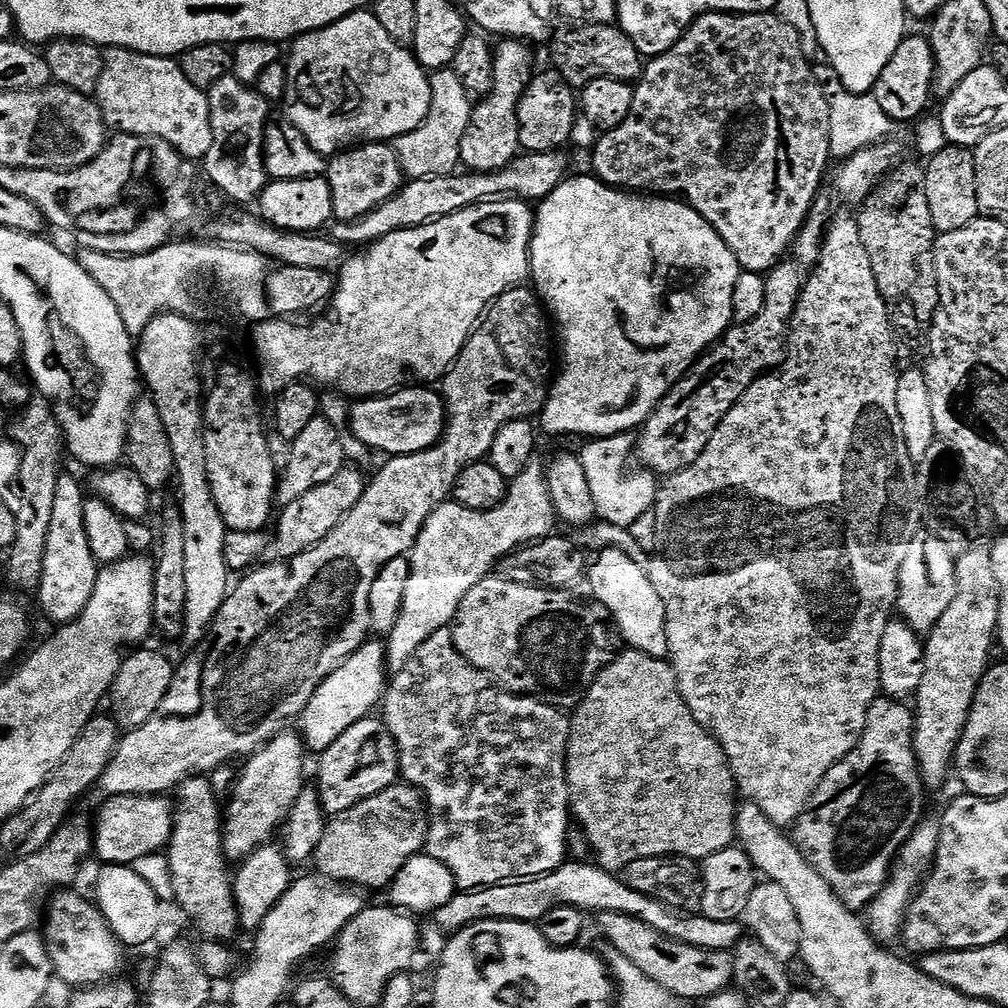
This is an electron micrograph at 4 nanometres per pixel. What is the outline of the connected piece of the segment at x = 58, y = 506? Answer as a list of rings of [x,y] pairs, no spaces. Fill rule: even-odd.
[[[68,472],[61,473],[55,483],[53,515],[43,548],[42,578],[36,591],[43,614],[53,624],[73,623],[86,608],[97,582],[100,568],[90,552],[82,517],[85,499],[79,482]]]

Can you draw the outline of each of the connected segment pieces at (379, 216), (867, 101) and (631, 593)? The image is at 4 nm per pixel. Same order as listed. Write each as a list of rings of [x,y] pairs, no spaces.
[[[560,150],[529,152],[518,155],[512,163],[505,168],[498,169],[497,172],[464,170],[459,174],[447,176],[409,179],[399,192],[395,192],[389,200],[382,202],[382,206],[370,210],[370,214],[357,220],[333,223],[330,236],[337,244],[367,246],[375,240],[386,238],[386,234],[417,228],[432,220],[446,218],[458,210],[466,210],[475,204],[486,204],[489,200],[511,198],[525,202],[539,202],[545,200],[559,184],[564,183],[569,175],[568,161],[569,157]]]
[[[828,62],[816,64],[814,71],[816,81],[822,86],[822,94],[826,94],[826,106],[830,106],[830,150],[837,161],[848,160],[854,154],[866,150],[875,144],[882,144],[893,139],[892,136],[898,128],[897,121],[891,120],[878,106],[878,98],[875,94],[864,95],[851,93],[842,84],[841,78]]]
[[[610,548],[595,553],[593,562],[586,572],[586,584],[592,587],[591,595],[612,616],[619,639],[624,640],[629,649],[645,652],[659,660],[668,655],[666,638],[666,606],[658,598],[658,590],[650,582],[647,572],[637,566],[620,549]]]

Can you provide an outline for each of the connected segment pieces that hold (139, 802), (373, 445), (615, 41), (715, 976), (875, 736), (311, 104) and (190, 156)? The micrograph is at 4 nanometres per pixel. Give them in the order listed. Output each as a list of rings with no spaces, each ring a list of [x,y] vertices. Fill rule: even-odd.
[[[109,796],[100,808],[100,821],[94,824],[94,856],[107,864],[132,863],[143,855],[167,849],[172,833],[173,805],[159,796]]]
[[[405,386],[386,396],[373,396],[353,403],[350,408],[350,431],[359,438],[373,453],[385,452],[385,457],[405,456],[421,452],[439,444],[444,435],[446,413],[444,401],[439,391],[431,392],[428,386]]]
[[[584,24],[577,32],[568,32],[560,36],[552,44],[551,67],[571,84],[573,89],[579,90],[598,78],[614,78],[618,82],[632,84],[639,81],[644,73],[645,57],[630,42],[628,35],[619,27],[612,24]]]
[[[599,913],[600,932],[603,939],[614,950],[619,950],[625,958],[630,958],[642,974],[646,974],[653,982],[658,982],[662,990],[673,997],[681,996],[684,1000],[703,1002],[719,992],[729,991],[734,984],[734,962],[732,952],[715,952],[702,950],[698,946],[690,946],[686,942],[678,942],[634,918],[630,914]]]
[[[878,698],[875,700],[866,714],[864,733],[860,741],[854,746],[854,750],[850,750],[850,754],[846,754],[844,760],[839,760],[838,763],[824,775],[822,782],[816,787],[816,793],[812,795],[811,810],[805,811],[804,815],[799,816],[795,824],[791,825],[790,835],[792,841],[798,846],[798,850],[807,858],[810,862],[810,866],[814,866],[814,870],[818,870],[818,874],[822,874],[822,878],[826,878],[826,882],[830,882],[834,894],[838,894],[838,898],[847,908],[864,910],[867,909],[868,905],[874,902],[874,898],[878,898],[878,894],[881,890],[888,885],[888,878],[892,875],[892,865],[895,864],[896,858],[900,854],[901,846],[912,837],[912,831],[919,826],[921,820],[925,819],[924,792],[926,793],[926,785],[924,777],[920,774],[920,764],[916,760],[916,747],[914,746],[914,738],[912,737],[915,731],[916,718],[913,709],[909,707],[907,703],[891,698]]]
[[[371,10],[352,12],[317,32],[298,36],[291,41],[290,48],[292,53],[286,56],[288,85],[282,112],[311,142],[314,150],[336,154],[345,146],[393,142],[414,131],[427,118],[432,96],[429,73],[405,45],[386,34],[386,29],[378,23],[378,18],[374,18]]]
[[[129,48],[107,49],[94,99],[113,133],[165,140],[185,160],[203,161],[210,142],[214,142],[207,91],[193,86],[182,74],[179,63],[167,56],[147,56]]]

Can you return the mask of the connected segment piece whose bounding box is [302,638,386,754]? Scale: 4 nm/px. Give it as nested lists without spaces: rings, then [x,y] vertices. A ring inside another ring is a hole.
[[[369,639],[363,644],[350,659],[341,666],[339,673],[327,676],[318,686],[316,693],[310,698],[310,702],[304,708],[302,721],[304,720],[303,739],[307,747],[314,750],[313,753],[325,752],[333,742],[343,734],[350,726],[365,719],[372,707],[377,707],[378,692],[372,688],[383,689],[386,684],[386,648],[379,639]],[[336,688],[344,688],[340,692],[340,700],[336,700]]]

